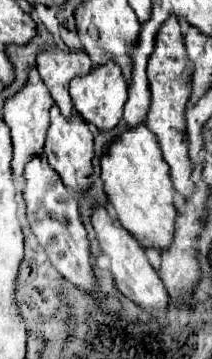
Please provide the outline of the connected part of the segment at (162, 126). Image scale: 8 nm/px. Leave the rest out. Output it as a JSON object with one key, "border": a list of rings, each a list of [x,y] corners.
{"border":[[[169,16],[163,28],[159,30],[157,36],[157,46],[155,52],[151,54],[149,66],[147,66],[147,76],[151,84],[151,110],[147,114],[147,128],[157,136],[163,158],[171,168],[171,180],[175,190],[183,196],[189,198],[195,192],[195,184],[189,180],[193,172],[193,162],[189,158],[189,148],[187,148],[187,134],[185,134],[185,106],[191,98],[191,76],[193,76],[193,62],[189,60],[185,46],[183,46],[183,34],[179,28],[179,22],[175,16]]]}

